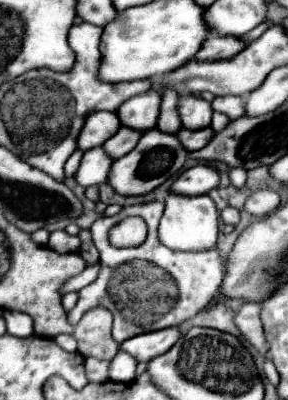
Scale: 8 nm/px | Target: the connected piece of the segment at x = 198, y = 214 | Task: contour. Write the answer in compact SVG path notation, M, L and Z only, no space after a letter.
M172 192L167 195L165 213L159 223L159 239L163 245L167 245L169 249L179 249L179 251L203 251L203 249L211 249L217 245L217 233L219 233L217 209L209 195L185 197L185 195Z

